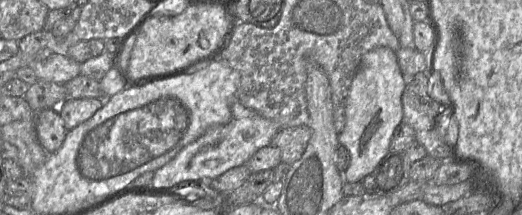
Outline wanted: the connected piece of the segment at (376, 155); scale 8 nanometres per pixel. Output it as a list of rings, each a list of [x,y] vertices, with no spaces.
[[[379,47],[362,56],[345,101],[345,126],[338,134],[339,144],[344,146],[350,154],[350,164],[343,174],[344,182],[361,182],[389,153],[393,133],[403,121],[402,94],[405,87],[396,52],[388,47]]]

